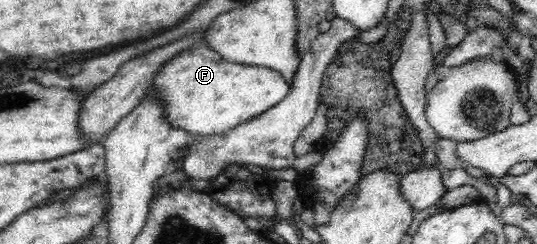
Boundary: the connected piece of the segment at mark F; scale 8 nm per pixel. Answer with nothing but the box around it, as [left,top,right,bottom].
[145,46,289,137]

